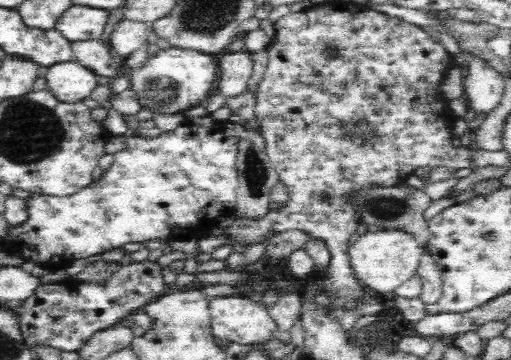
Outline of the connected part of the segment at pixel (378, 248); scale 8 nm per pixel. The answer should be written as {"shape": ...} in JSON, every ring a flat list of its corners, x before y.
{"shape":[[378,229,377,232,366,232,349,246,350,263,365,287,373,292,388,293,417,273,420,257,418,245,414,236,404,229]]}

